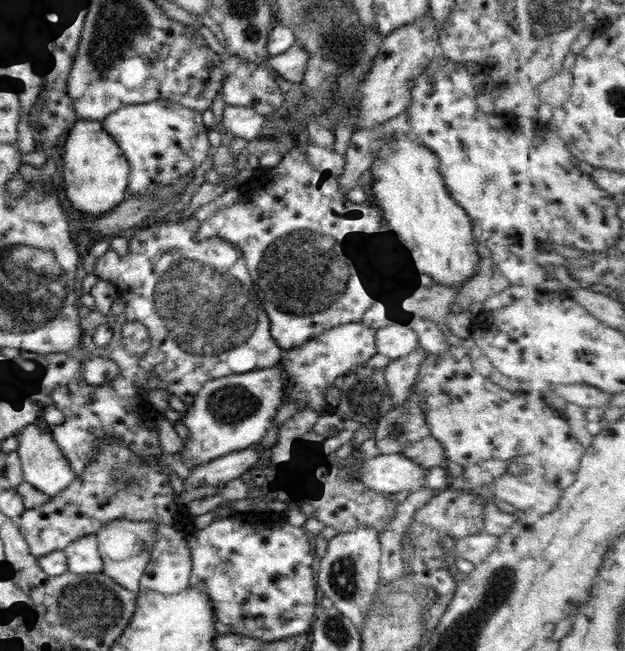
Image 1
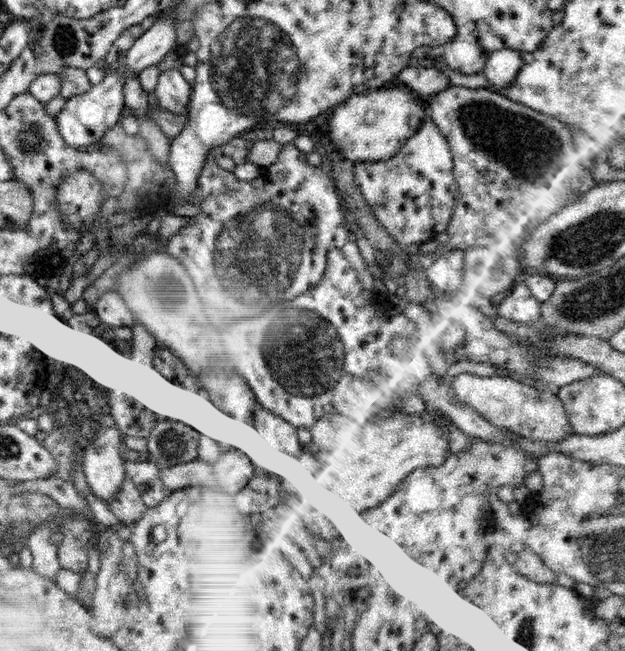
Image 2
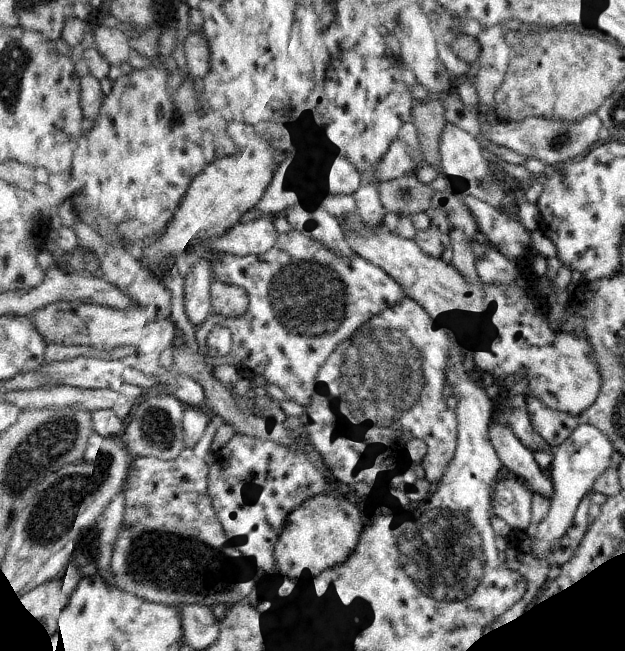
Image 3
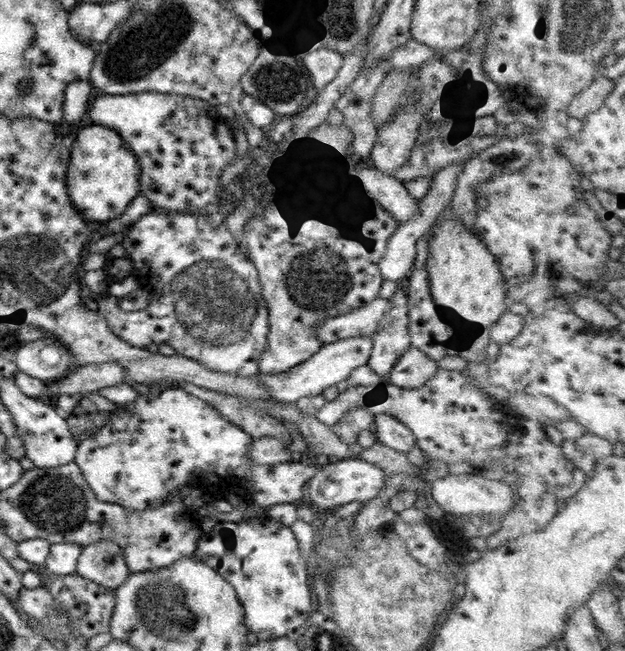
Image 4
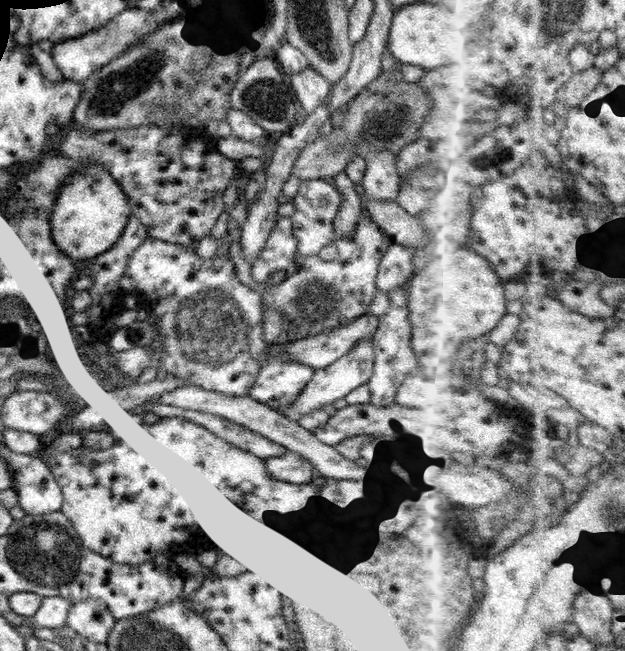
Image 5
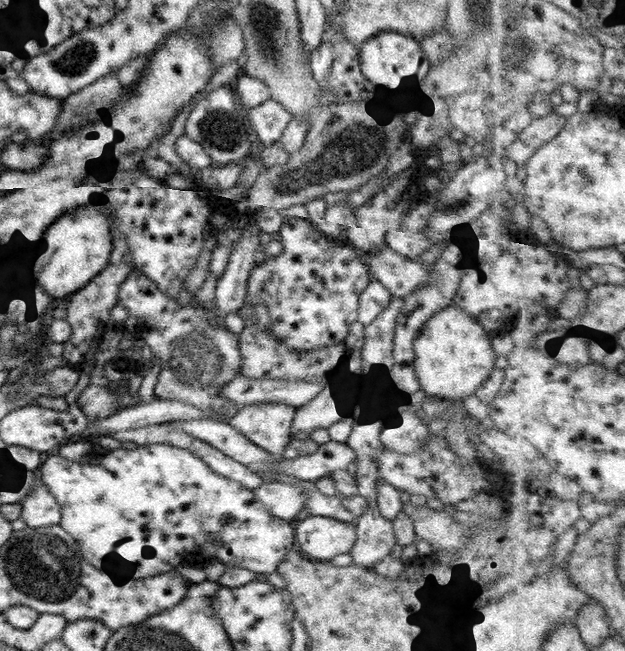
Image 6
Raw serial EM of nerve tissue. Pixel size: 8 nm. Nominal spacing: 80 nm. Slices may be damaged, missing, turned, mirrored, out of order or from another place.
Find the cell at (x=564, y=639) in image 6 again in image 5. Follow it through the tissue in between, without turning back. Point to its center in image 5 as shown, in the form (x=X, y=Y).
(x=594, y=615)

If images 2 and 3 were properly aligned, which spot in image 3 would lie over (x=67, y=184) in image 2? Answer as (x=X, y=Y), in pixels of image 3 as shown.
(x=585, y=386)

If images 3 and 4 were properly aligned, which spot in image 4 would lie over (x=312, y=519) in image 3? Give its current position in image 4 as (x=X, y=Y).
(x=123, y=175)

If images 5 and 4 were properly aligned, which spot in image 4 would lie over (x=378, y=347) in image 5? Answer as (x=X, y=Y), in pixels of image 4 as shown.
(x=378, y=329)

